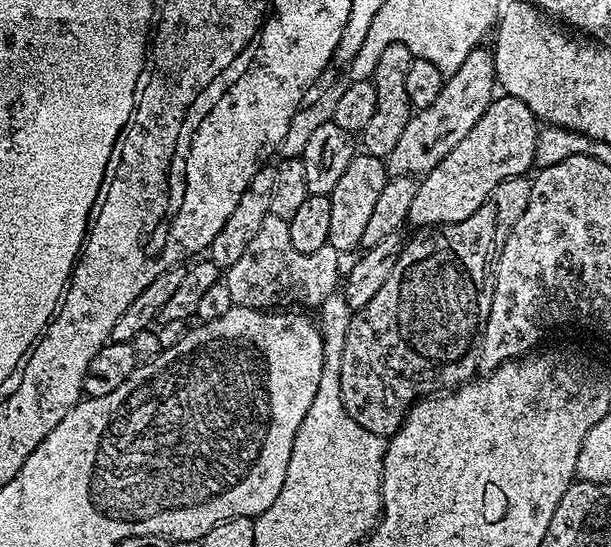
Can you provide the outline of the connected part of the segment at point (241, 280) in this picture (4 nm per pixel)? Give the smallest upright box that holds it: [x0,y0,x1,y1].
[222,215,341,310]

